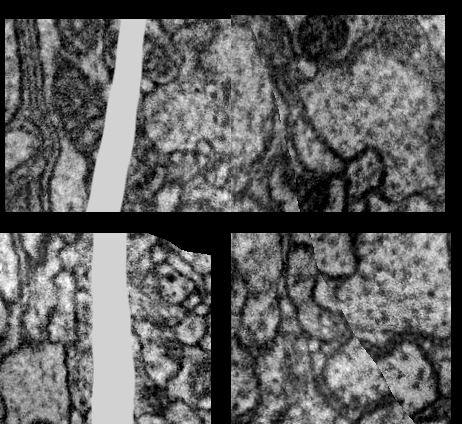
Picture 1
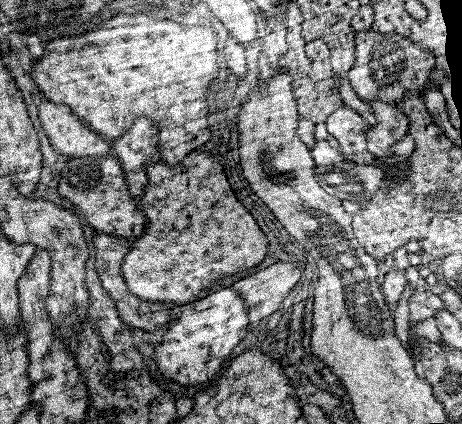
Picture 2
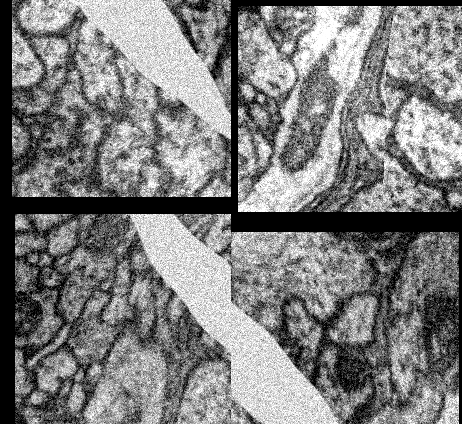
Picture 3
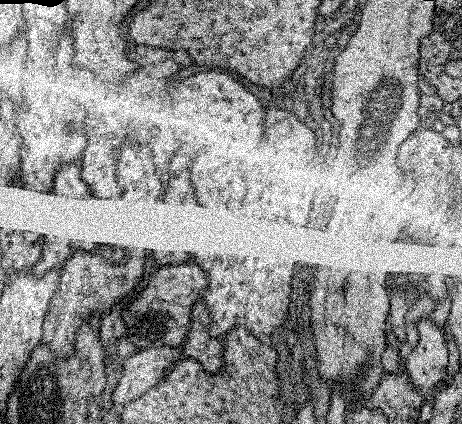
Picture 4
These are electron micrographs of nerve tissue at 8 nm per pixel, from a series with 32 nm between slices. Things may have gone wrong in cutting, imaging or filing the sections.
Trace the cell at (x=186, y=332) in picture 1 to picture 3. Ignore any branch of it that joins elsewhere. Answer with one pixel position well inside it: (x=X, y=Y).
(x=48, y=279)

